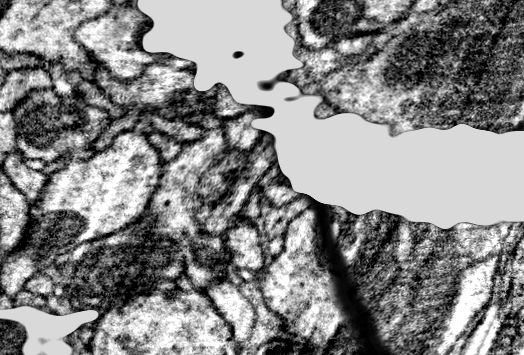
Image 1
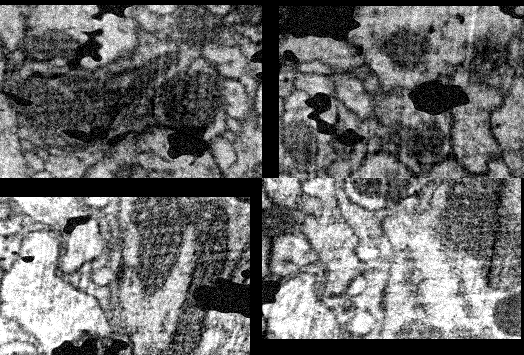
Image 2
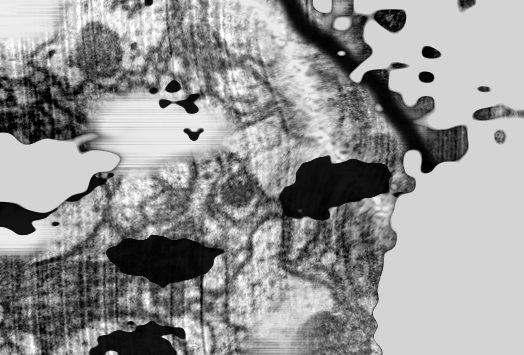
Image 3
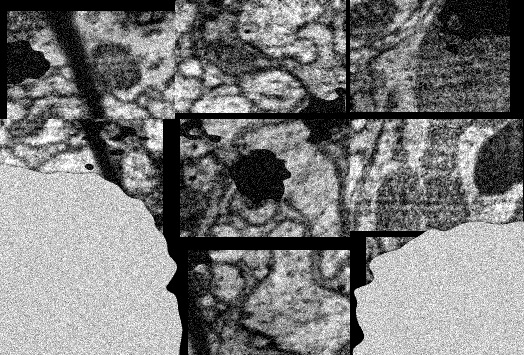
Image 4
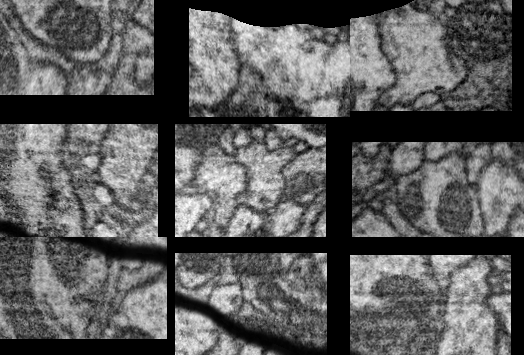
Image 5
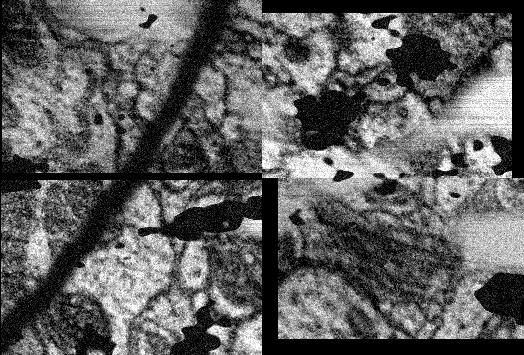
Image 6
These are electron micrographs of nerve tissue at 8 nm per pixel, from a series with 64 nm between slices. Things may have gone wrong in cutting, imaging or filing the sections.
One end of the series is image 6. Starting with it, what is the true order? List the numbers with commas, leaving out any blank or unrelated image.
6, 2, 5, 4, 3, 1

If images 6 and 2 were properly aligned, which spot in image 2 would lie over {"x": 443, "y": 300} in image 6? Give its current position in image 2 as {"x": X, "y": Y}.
{"x": 23, "y": 150}

